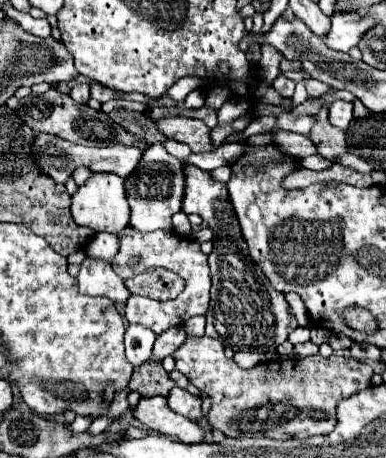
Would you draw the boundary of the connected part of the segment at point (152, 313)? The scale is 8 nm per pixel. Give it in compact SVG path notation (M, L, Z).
M126 229L126 233L122 233L120 251L114 257L112 267L120 277L130 277L136 271L142 271L148 267L166 267L166 269L178 273L186 281L182 295L169 301L161 302L131 295L125 305L125 317L128 319L128 323L142 323L142 325L150 327L156 335L160 335L162 331L166 331L170 327L182 325L186 319L190 319L194 315L204 315L208 309L210 283L212 283L210 271L208 271L208 257L200 251L200 243L194 243L190 237L178 235L174 231L144 233L144 231L136 231L136 229Z

